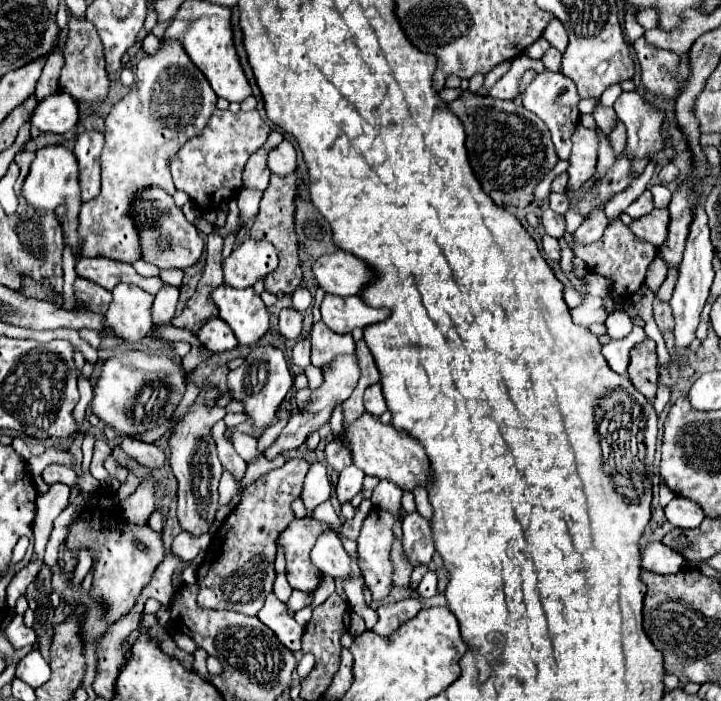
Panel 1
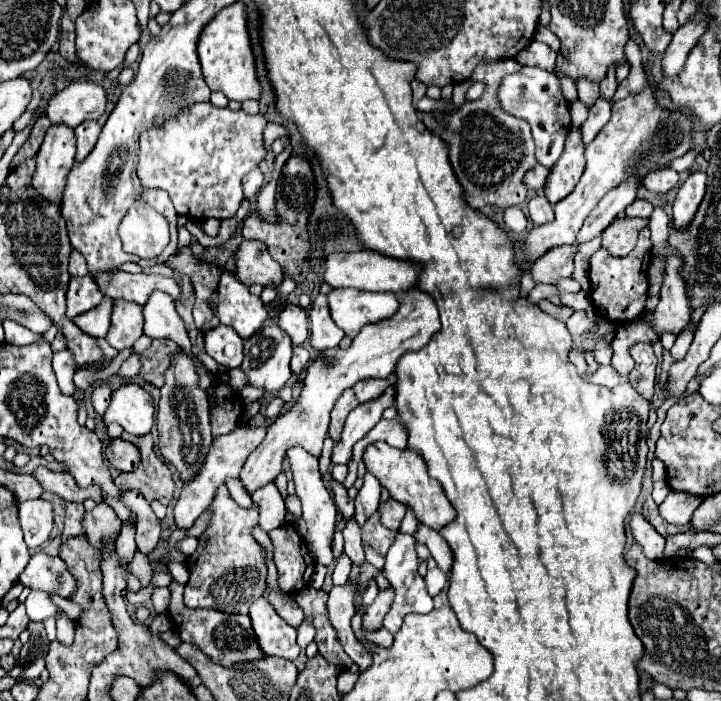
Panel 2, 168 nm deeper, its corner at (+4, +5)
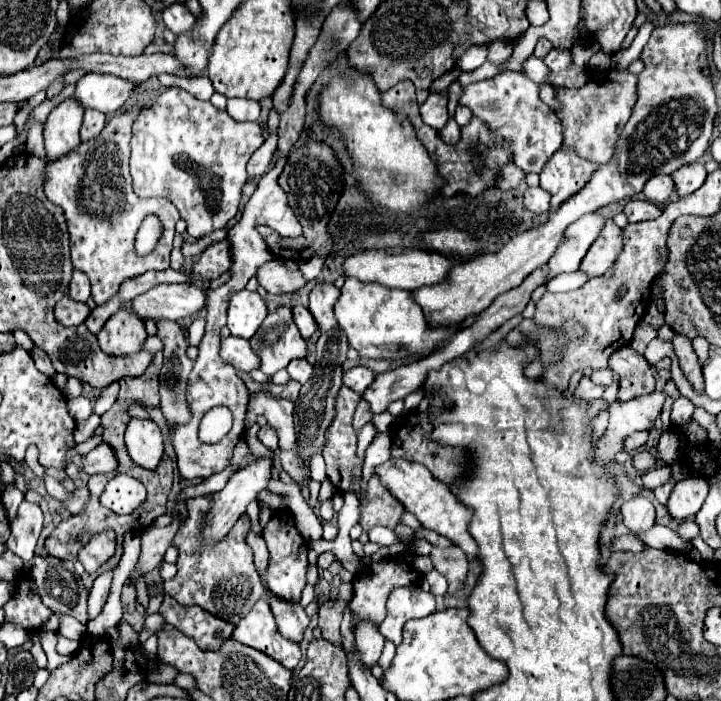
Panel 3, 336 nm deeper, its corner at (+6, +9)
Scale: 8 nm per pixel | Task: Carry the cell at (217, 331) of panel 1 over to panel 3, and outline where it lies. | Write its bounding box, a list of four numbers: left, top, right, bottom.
[221,336,261,372]

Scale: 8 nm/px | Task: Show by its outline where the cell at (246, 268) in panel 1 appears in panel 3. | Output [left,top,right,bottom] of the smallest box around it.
[257,260,307,294]

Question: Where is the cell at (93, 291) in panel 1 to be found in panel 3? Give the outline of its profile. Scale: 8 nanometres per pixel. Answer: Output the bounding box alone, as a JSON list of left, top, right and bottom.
[53,296,89,328]

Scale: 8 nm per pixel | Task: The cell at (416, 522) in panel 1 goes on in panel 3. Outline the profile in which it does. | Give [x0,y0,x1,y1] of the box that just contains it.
[379,588,435,646]

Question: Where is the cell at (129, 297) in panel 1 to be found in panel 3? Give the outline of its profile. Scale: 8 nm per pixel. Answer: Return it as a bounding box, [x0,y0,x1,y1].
[97,312,147,356]

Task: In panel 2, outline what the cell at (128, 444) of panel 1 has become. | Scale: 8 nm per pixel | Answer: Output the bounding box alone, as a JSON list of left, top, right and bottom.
[105,438,141,472]

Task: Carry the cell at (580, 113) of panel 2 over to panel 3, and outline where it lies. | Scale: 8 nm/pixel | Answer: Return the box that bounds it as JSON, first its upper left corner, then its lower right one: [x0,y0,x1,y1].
[539,84,559,110]

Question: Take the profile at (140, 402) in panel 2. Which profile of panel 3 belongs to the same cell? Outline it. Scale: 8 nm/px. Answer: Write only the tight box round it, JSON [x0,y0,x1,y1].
[125,418,163,470]

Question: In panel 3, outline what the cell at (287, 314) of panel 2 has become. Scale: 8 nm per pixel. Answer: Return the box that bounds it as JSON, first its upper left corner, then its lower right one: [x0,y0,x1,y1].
[293,306,319,338]

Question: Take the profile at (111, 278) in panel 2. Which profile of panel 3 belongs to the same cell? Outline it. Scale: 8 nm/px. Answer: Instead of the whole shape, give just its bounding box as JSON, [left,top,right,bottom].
[133,284,207,320]

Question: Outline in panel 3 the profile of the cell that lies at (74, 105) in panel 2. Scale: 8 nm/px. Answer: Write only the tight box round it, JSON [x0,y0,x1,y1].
[75,74,137,114]

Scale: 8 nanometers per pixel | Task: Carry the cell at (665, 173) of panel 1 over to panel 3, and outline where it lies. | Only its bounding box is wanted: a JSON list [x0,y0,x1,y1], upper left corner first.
[643,176,675,204]

